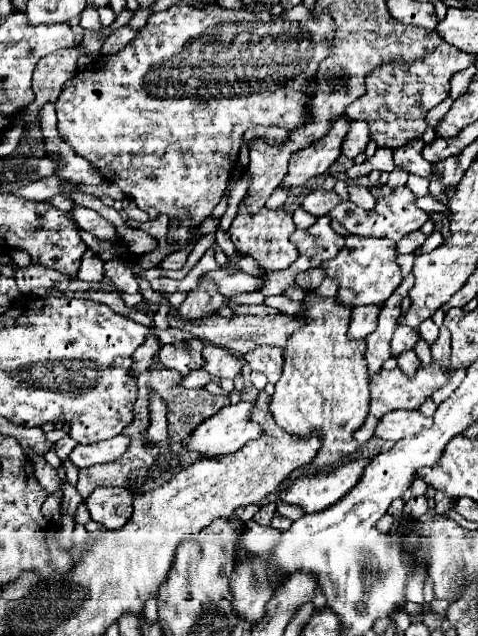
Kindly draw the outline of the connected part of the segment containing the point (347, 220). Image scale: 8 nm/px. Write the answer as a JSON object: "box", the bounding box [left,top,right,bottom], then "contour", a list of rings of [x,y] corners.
{"box":[330,186,430,241],"contour":[[[407,186],[396,187],[388,197],[378,199],[374,209],[370,209],[370,211],[364,211],[350,201],[342,201],[340,205],[334,207],[334,211],[330,211],[330,217],[338,219],[348,229],[348,233],[352,233],[352,235],[358,235],[358,237],[388,237],[392,241],[400,241],[404,235],[420,229],[430,219],[430,215],[426,211],[416,207],[416,195]]]}

